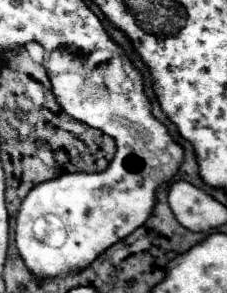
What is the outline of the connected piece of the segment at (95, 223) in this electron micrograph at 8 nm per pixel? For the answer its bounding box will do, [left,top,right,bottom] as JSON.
[16,66,184,277]

